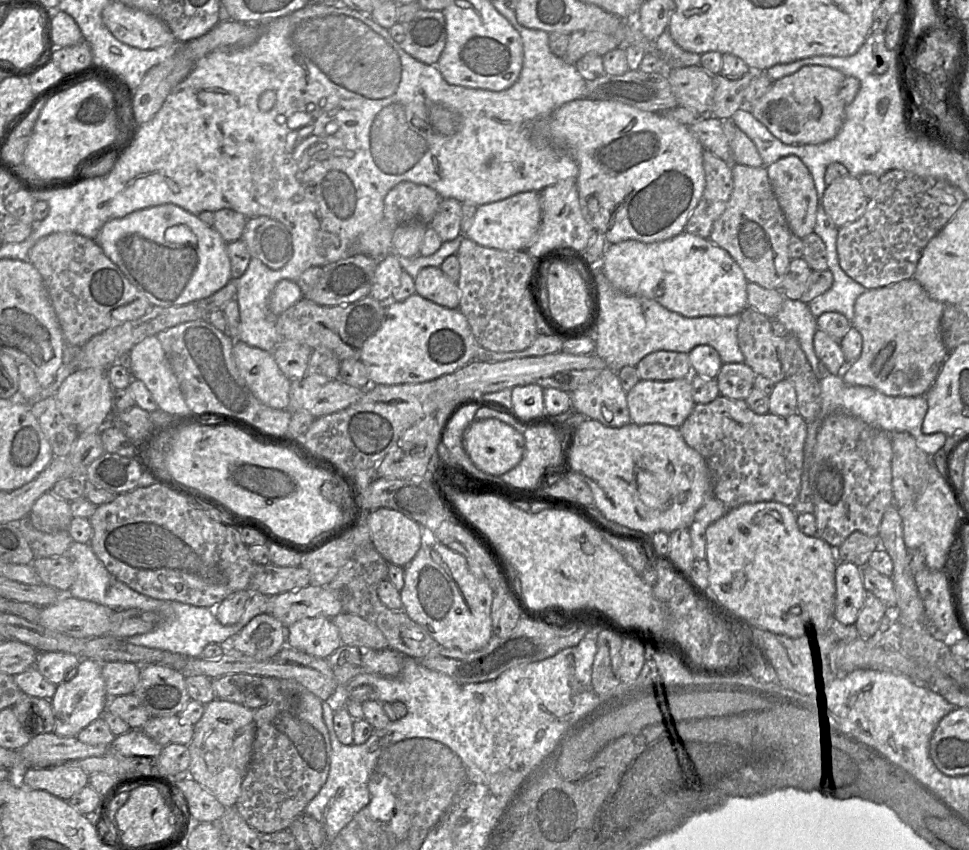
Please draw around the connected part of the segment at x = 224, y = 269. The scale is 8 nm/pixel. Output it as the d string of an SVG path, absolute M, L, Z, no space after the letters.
M174 204L135 211L108 221L96 242L152 306L182 306L205 299L228 284L231 264L227 243L197 216Z

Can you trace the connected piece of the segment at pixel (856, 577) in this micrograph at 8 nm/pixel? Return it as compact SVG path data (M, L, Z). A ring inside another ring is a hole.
M838 562L835 584L834 619L842 626L853 626L864 606L866 597L862 569L853 563Z

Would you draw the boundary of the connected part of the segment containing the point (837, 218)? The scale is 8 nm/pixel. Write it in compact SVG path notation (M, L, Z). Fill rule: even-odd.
M847 175L833 180L826 187L823 207L840 228L859 219L866 210L868 200L859 178Z

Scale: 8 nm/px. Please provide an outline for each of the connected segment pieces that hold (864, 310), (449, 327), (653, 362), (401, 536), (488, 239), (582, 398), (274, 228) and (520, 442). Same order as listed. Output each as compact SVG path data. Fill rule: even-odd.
M914 278L902 280L900 282L885 287L867 289L863 294L861 294L856 299L855 306L854 306L854 317L851 321L851 325L854 328L856 328L857 331L862 336L861 355L855 362L847 363L846 367L838 375L842 376L844 383L847 385L871 387L887 396L915 397L915 396L925 395L927 391L930 389L930 387L932 386L932 384L934 383L934 381L936 380L943 366L943 363L950 352L943 342L942 332L941 332L941 318L943 315L944 306L945 306L944 303L932 299L925 291L925 289Z
M418 294L403 301L389 301L385 305L384 320L379 329L363 344L359 360L364 364L371 385L418 384L453 373L476 358L478 343L465 316L458 309L435 304Z
M656 351L643 357L636 366L640 380L670 381L692 373L689 353Z
M370 511L367 524L373 546L388 564L405 568L420 549L421 526L399 511Z
M521 192L504 200L480 205L466 233L461 233L480 246L502 251L525 250L534 240L541 222L540 193Z
M605 368L590 383L570 393L571 409L607 427L619 428L631 422L626 392L617 373Z
M267 216L247 219L241 239L251 255L272 270L283 267L292 256L289 231Z
M496 418L473 420L463 432L463 449L480 471L493 476L501 476L514 468L522 459L525 447L524 436L509 423L513 422L506 420L503 422Z

